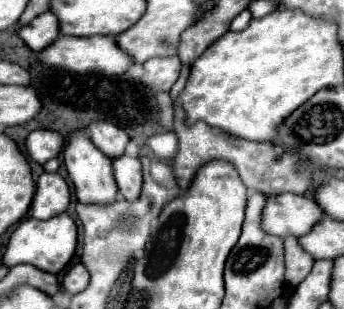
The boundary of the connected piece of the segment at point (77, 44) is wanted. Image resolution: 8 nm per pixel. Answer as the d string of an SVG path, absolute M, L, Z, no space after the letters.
M59 36L53 44L49 44L45 50L37 52L37 60L51 68L61 68L75 74L87 74L87 72L101 72L105 76L119 76L123 74L133 60L115 44L113 36L89 36L89 38L77 38L77 36Z

